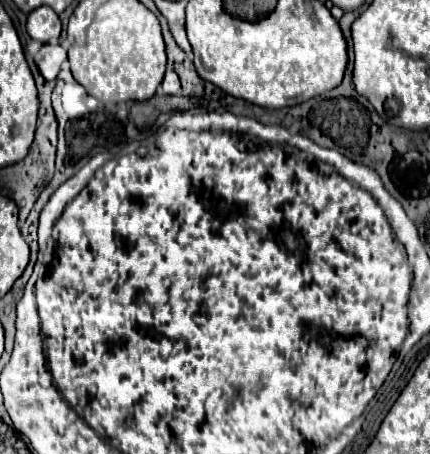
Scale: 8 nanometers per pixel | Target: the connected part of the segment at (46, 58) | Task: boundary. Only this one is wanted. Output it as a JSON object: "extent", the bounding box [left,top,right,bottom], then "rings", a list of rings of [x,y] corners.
{"extent":[35,44,67,82],"rings":[[[43,44],[39,48],[39,52],[35,54],[35,64],[37,64],[41,76],[49,82],[49,80],[57,78],[59,68],[65,58],[67,58],[67,50],[61,44]]]}

